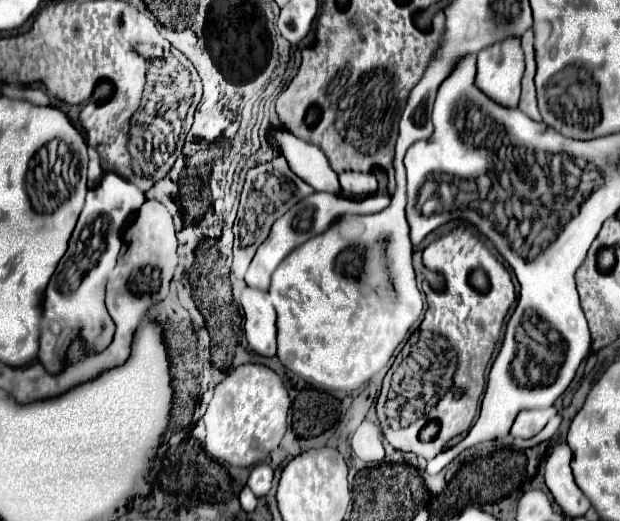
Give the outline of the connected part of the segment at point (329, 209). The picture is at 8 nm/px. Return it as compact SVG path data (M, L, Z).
M315 193L303 201L299 201L295 207L291 207L291 211L287 211L287 215L283 215L281 219L275 221L275 227L271 227L271 235L261 243L259 251L255 253L247 275L245 275L245 283L249 287L267 291L269 283L271 283L271 273L275 271L275 267L301 243L305 243L307 239L323 233L333 219L345 215L345 213L355 213L355 215L367 215L367 213L379 213L383 211L387 205L391 203L389 195L369 195L363 199L347 199L341 195L331 195L331 193Z

